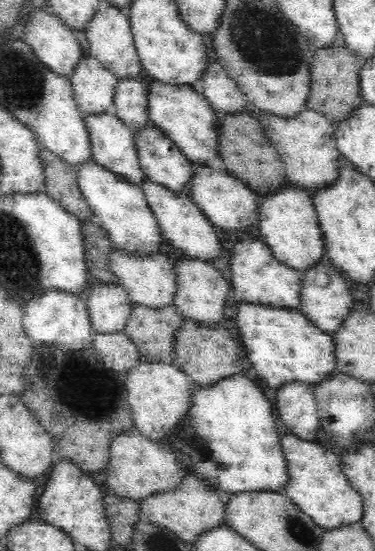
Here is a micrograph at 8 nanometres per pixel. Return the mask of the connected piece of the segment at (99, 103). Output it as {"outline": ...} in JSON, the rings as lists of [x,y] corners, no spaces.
{"outline":[[[85,52],[77,59],[68,79],[83,117],[91,113],[113,112],[116,76],[103,68],[99,60]]]}

